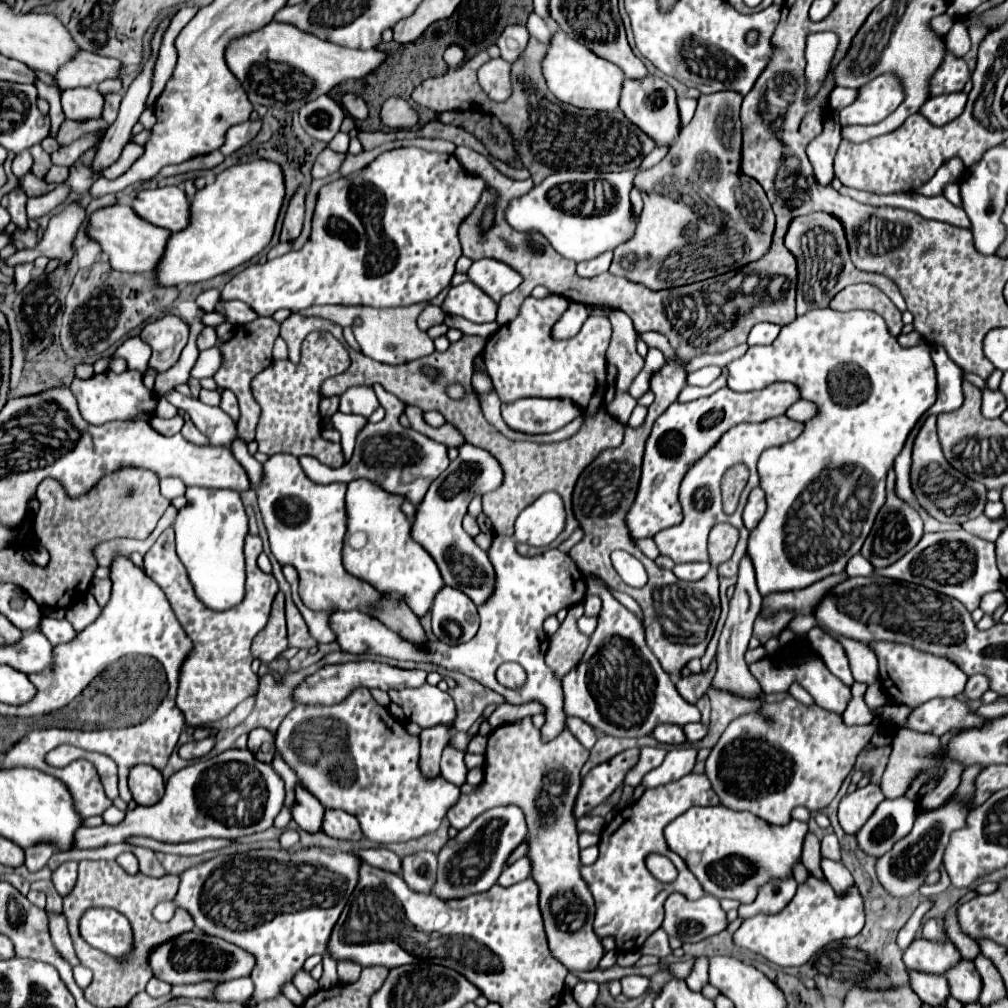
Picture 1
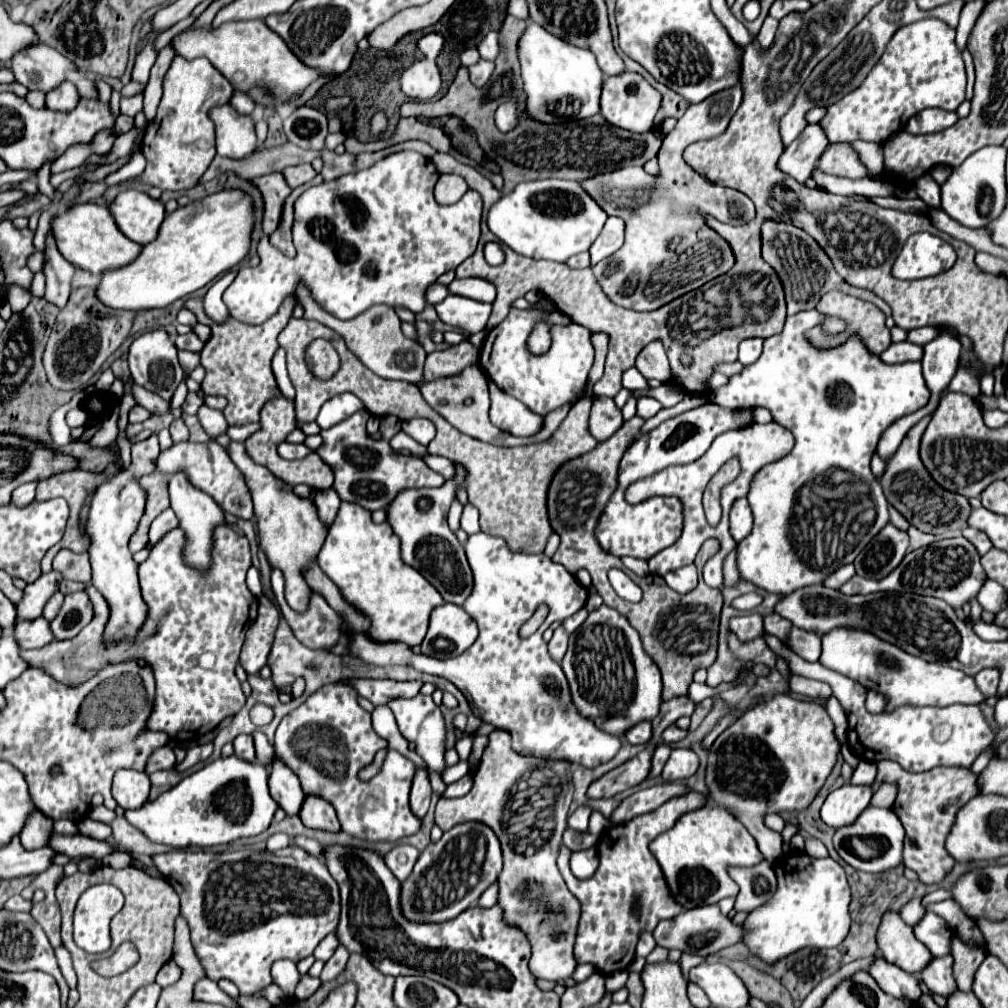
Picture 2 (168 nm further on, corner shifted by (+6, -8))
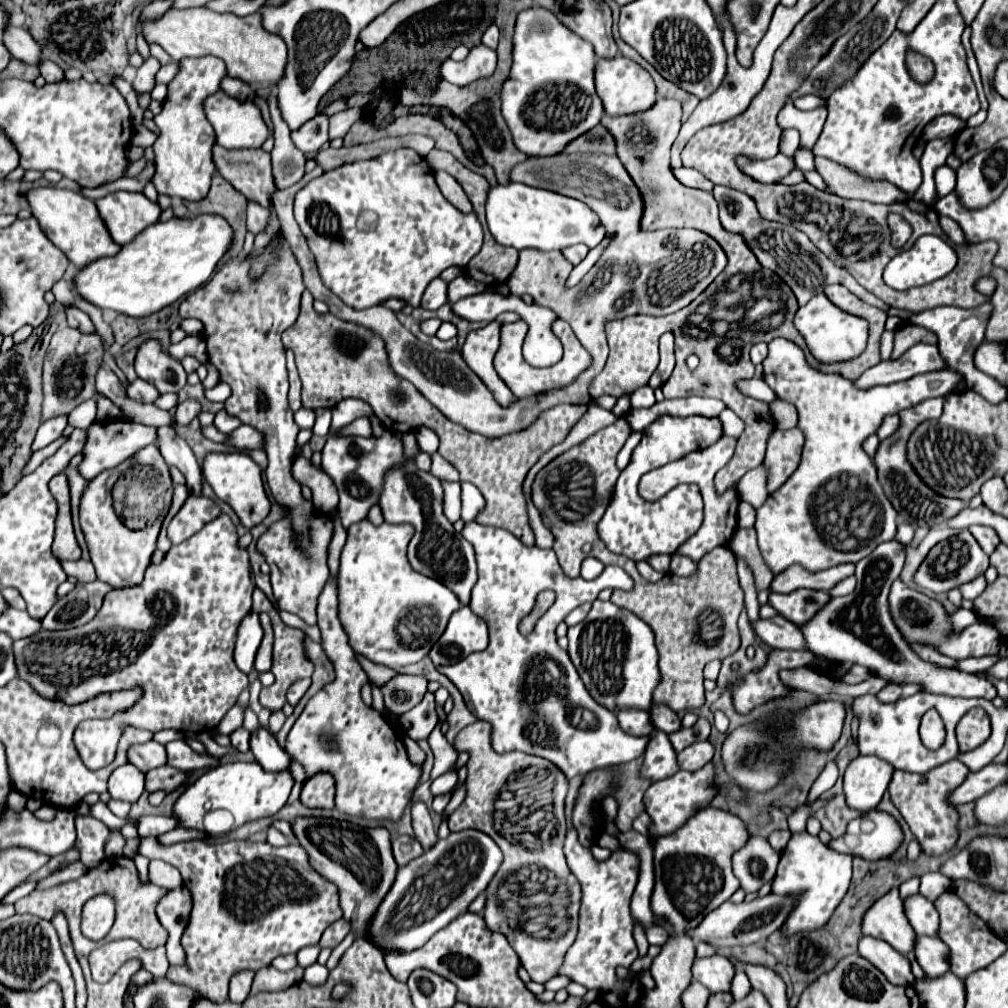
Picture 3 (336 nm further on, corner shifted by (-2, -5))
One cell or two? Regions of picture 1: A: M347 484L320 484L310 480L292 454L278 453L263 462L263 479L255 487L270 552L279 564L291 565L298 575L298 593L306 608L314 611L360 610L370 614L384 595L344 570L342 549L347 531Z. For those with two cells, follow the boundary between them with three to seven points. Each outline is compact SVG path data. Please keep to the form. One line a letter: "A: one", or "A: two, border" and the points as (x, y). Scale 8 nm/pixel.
A: one

